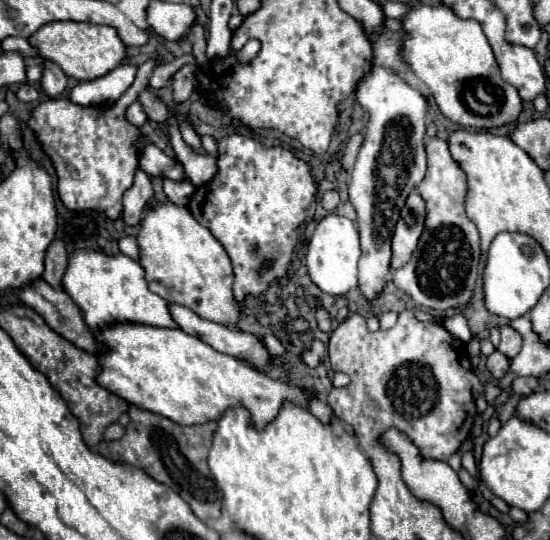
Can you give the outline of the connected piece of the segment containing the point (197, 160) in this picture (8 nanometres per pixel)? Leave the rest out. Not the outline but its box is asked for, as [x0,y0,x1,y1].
[167,114,215,186]

